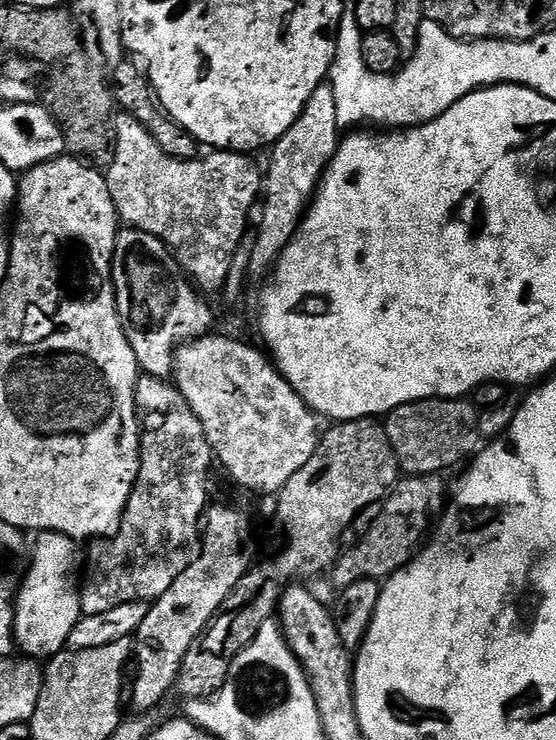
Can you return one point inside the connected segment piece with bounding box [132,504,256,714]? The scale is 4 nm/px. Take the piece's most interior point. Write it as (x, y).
(172, 623)

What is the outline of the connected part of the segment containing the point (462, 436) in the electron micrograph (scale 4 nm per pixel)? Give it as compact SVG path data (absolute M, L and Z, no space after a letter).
M468 398L419 400L398 406L383 417L382 423L396 461L400 463L401 473L409 476L435 476L475 457L482 444L479 416L476 405Z

